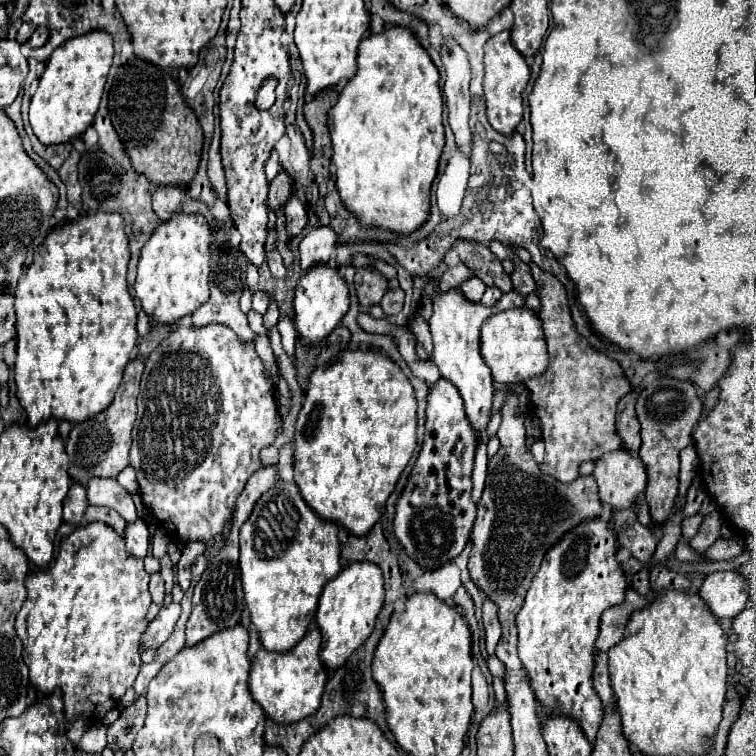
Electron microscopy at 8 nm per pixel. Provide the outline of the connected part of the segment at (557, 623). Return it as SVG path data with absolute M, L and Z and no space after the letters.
M599 516L589 518L577 524L573 530L565 532L565 536L553 544L547 554L543 556L541 568L537 570L527 596L525 604L517 614L517 630L519 630L519 658L523 668L529 674L531 688L537 700L553 710L553 714L571 716L579 722L581 730L585 732L587 740L595 740L597 730L603 722L603 704L595 690L591 688L591 666L593 660L593 644L599 632L599 618L603 610L617 606L623 602L627 588L625 574L621 564L617 562L617 534L611 520L601 520Z

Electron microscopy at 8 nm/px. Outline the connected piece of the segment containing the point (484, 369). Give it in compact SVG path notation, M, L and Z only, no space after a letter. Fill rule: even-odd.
M451 288L433 298L433 314L429 318L433 344L435 344L433 362L437 364L441 376L447 378L449 382L453 382L457 386L457 390L461 392L461 396L465 400L465 410L467 410L469 422L473 424L477 436L481 432L485 432L485 426L489 422L493 390L495 390L491 370L487 366L485 358L481 356L481 326L495 312L523 306L523 302L525 302L525 296L521 296L517 290L503 294L501 300L497 300L497 304L493 304L493 306L485 306L483 302L467 300L463 296L463 292L457 288Z

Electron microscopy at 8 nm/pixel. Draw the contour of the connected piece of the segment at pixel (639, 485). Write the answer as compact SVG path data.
M625 448L605 452L595 462L593 476L599 484L601 502L613 508L627 508L627 504L633 504L647 484L643 460Z

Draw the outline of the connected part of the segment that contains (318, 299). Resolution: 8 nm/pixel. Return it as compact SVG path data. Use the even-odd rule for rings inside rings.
M329 264L311 266L297 282L295 288L295 328L305 344L319 342L327 338L327 334L341 322L341 318L349 310L349 286L337 268Z

